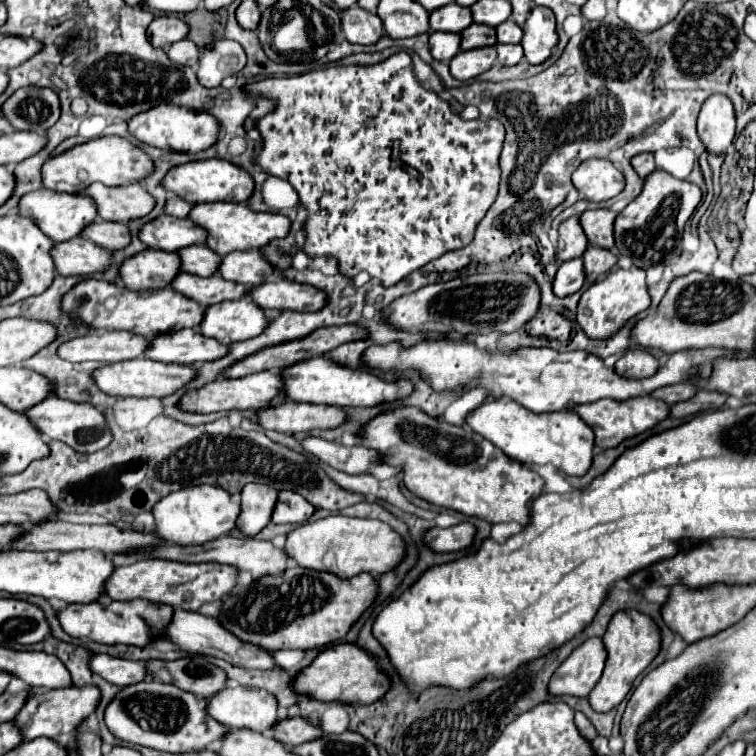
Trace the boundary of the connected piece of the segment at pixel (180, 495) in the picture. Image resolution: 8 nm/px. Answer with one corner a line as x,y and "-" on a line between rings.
198,485
180,489
162,497
154,507
154,535
160,537
164,543
174,545
200,545
234,529
234,521
238,517
238,503
230,499
224,489
216,489
212,485

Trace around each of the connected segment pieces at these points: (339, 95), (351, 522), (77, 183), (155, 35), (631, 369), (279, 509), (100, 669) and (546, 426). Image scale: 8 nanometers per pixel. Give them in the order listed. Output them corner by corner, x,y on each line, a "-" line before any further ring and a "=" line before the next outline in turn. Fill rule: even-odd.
398,51
376,65
336,65
328,69
310,71
304,75
294,75
294,77
282,77
282,79
272,77
272,79
264,79
258,83
248,83
242,87
242,91
252,97
264,97
264,99
274,101
274,109
268,115
256,119
256,129
260,131
260,137
262,137
262,149
256,153
254,163
262,167
266,173
288,181
296,189
300,197
300,205
306,207
308,211
308,219
304,223
306,243
302,251
310,259
316,259
316,257
336,259
338,273
344,277
352,279
360,271
366,271
372,279
378,279
384,287
396,285
400,279
424,267
428,261
438,259
446,251
462,249
468,243
472,243
476,225
486,215
486,211
492,207
498,195
498,183
500,183
500,173
502,173
498,159
500,159
500,151
502,151
502,143
506,135
504,125
498,119
466,121
458,113
454,113
446,101
442,101
436,93
420,85
420,81
416,79
412,71
412,59
406,51
=
330,515
318,521
304,523
296,527
294,531
290,531
286,535
284,553
288,555
288,559
292,559
304,569
328,571
340,579
348,579
360,573
380,575
394,569
404,555
404,543
382,521
=
98,137
76,145
56,157
50,157
42,165
42,185
54,191
66,193
82,193
90,183
100,181
104,185
128,185
136,183
152,171
152,159
136,145
132,145
124,137
=
162,15
156,17
150,27
148,27
148,39
154,47
166,49
168,45
172,45
174,41
184,39
188,33
188,25
178,19
178,17
170,17
170,15
=
630,349
618,359
614,371
624,379
644,379
658,371
658,361
644,349
=
280,491
272,513
272,523
304,523
312,513
314,505
310,505
302,495
294,491
=
92,653
88,667
92,673
100,675
102,679
118,687
134,685
136,681
148,679
144,671
144,661
126,661
126,659
106,655
106,653
=
492,401
480,405
468,413
464,423
484,439
500,447
508,457
524,465
554,465
566,475
584,475
594,455
594,433
592,429
572,411
556,413
532,413
514,401

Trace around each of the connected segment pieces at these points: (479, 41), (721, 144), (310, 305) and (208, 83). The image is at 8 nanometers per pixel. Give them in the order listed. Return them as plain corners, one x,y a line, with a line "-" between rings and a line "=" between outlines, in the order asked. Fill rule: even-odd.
472,23
468,29
460,33
462,49
476,49
476,47
486,47
486,45
496,45
496,29
488,25
478,25
=
712,95
698,117
698,135
710,155
724,155
734,143
734,107
724,95
=
288,279
276,283
254,285
248,291
248,297
262,309
292,309
292,311
318,311
326,297
322,291
312,285
300,285
=
218,39
212,47
202,49
196,75
204,87
218,87
224,77
236,75
244,65
244,49
236,41

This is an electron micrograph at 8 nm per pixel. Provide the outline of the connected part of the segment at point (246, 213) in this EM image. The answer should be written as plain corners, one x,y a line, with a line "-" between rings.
198,203
192,207
188,219
202,227
208,237
206,245
222,257
230,251
248,251
248,249
260,249
268,241
276,237
286,237
290,229
290,219
280,213
256,213
248,209
244,203

